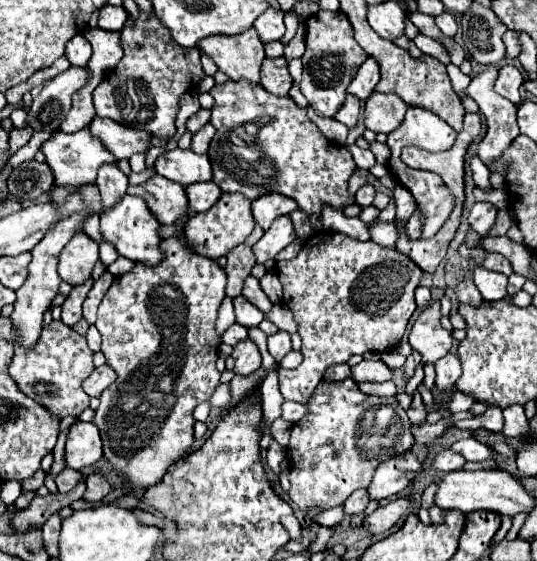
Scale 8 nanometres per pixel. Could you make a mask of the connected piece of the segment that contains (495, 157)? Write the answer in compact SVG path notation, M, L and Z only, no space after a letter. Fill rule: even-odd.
M487 67L487 69L483 69L481 73L477 73L473 79L471 79L471 83L467 85L467 89L465 89L465 95L467 97L471 97L477 105L479 105L479 111L481 111L481 115L487 119L487 135L483 137L483 141L479 143L479 151L477 151L477 155L479 155L479 159L483 161L483 165L493 165L493 161L499 161L501 159L501 153L515 141L515 137L519 135L519 127L517 127L517 117L515 117L515 113L517 113L517 107L509 101L509 99L505 99L505 97L501 97L501 95L497 95L495 93L495 89L493 89L493 81L497 79L497 67Z

